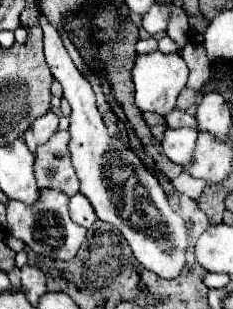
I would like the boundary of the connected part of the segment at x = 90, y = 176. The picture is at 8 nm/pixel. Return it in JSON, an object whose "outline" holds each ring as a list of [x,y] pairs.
{"outline":[[[40,16],[44,32],[44,56],[52,76],[62,84],[64,98],[70,102],[70,142],[68,150],[72,166],[80,180],[80,192],[90,200],[96,216],[110,222],[128,240],[138,262],[162,278],[174,278],[184,266],[184,250],[188,246],[188,232],[184,220],[170,208],[166,194],[158,180],[146,170],[142,160],[120,140],[108,136],[106,124],[96,108],[96,98],[90,82],[72,62],[62,36],[54,26]]]}

